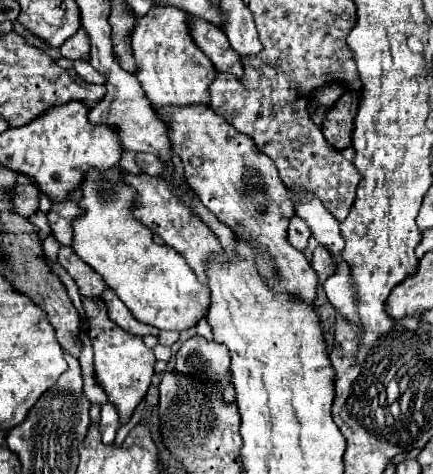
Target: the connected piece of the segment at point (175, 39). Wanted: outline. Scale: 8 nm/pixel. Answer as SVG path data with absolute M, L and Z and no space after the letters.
M153 5L147 17L155 21L139 21L131 35L135 61L139 67L137 79L145 89L153 107L165 105L199 105L209 103L209 85L215 79L215 65L195 45L189 33L189 15L177 7Z

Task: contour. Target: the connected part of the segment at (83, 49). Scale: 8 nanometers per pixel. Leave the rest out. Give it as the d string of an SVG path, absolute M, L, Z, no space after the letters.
M81 27L73 37L69 37L69 39L61 45L59 51L61 51L63 57L67 57L67 59L71 59L71 61L77 61L77 59L89 61L89 47L91 47L91 43L89 43L87 31Z

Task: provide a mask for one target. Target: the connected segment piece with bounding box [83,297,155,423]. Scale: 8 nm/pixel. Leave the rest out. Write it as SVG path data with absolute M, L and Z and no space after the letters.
M85 297L83 307L85 307L85 315L87 315L89 337L93 341L93 351L95 351L95 379L107 393L109 401L117 405L121 423L127 423L127 419L133 415L139 401L145 397L145 393L151 385L151 377L155 375L153 349L145 347L141 337L131 335L125 329L121 329L117 323L113 323L107 315L107 307L105 307L103 299Z

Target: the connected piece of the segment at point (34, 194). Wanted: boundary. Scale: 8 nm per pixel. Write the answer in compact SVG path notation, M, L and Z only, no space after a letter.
M15 185L13 193L13 205L15 211L23 217L31 217L39 209L39 189L35 185Z

